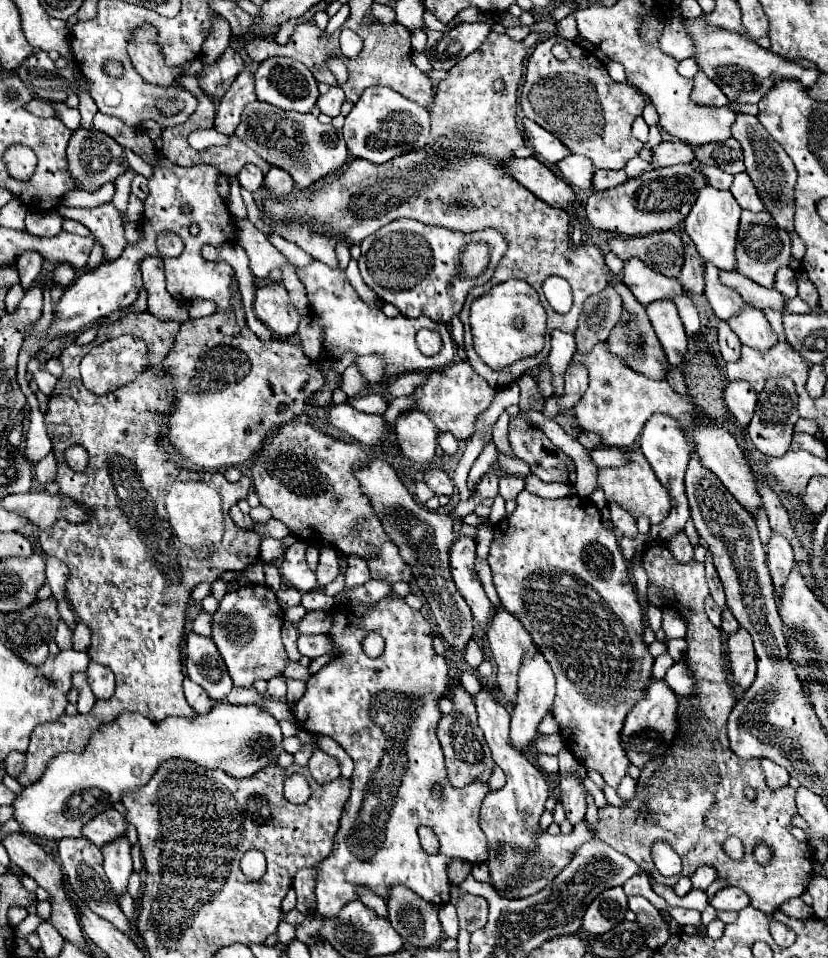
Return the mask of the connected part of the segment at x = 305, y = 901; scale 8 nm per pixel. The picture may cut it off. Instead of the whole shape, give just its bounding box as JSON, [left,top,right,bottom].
[295,869,315,915]

